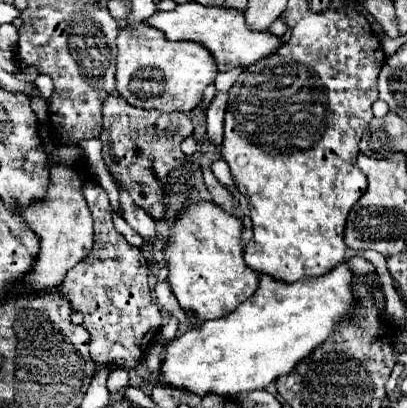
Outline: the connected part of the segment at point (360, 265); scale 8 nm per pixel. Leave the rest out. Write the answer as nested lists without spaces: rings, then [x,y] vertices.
[[[361,256],[351,258],[348,263],[356,277],[364,277],[364,275],[366,277],[370,277],[370,275],[374,277],[376,275],[376,269],[372,267],[372,263]]]

